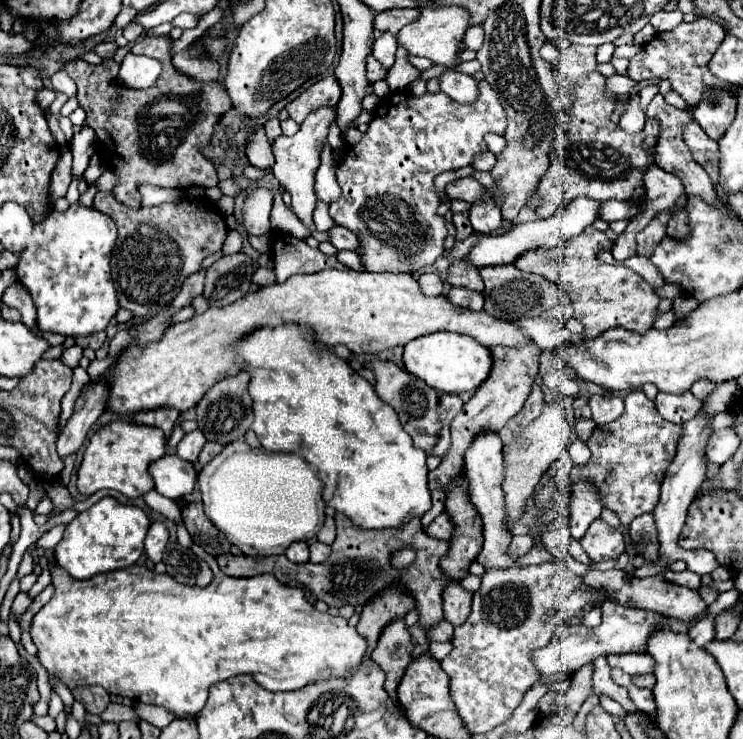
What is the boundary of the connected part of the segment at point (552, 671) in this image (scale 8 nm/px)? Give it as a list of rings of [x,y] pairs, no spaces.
[[[611,601],[603,603],[601,611],[603,611],[603,621],[599,627],[565,625],[555,633],[555,637],[551,639],[551,643],[547,647],[535,651],[535,665],[539,665],[539,673],[543,673],[545,677],[557,675],[557,673],[571,675],[601,655],[607,657],[607,655],[623,655],[623,653],[645,653],[647,643],[657,629],[669,629],[673,633],[687,633],[697,621],[701,621],[709,615],[709,611],[705,611],[703,615],[697,615],[691,621],[683,621],[683,619],[675,619],[675,617],[663,617],[655,611],[623,609],[619,605],[611,605]]]

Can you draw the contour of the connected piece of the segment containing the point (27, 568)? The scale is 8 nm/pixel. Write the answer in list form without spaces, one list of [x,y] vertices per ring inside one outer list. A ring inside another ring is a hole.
[[[27,550],[22,558],[22,561],[19,565],[19,569],[17,571],[16,577],[18,579],[22,578],[24,575],[28,575],[33,572],[33,558],[32,552]]]

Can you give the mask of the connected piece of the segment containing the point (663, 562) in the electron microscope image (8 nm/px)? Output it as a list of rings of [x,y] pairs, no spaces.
[[[697,413],[695,419],[687,421],[683,425],[683,437],[681,437],[681,443],[679,443],[679,449],[677,449],[677,457],[673,459],[669,471],[667,471],[667,477],[661,485],[661,499],[653,511],[653,517],[655,517],[655,525],[657,525],[657,531],[659,531],[659,557],[657,561],[653,563],[645,563],[641,565],[639,569],[635,569],[635,577],[655,577],[655,575],[663,575],[665,571],[669,571],[669,565],[677,559],[683,559],[691,571],[703,575],[703,573],[711,573],[715,567],[717,567],[717,561],[715,561],[715,555],[711,551],[685,551],[679,547],[677,539],[679,539],[679,533],[681,533],[681,527],[683,527],[683,521],[685,521],[685,515],[687,515],[687,507],[691,505],[691,501],[695,499],[695,493],[699,489],[699,485],[705,481],[705,443],[707,443],[707,437],[711,435],[711,429],[707,427],[707,417],[703,413]]]

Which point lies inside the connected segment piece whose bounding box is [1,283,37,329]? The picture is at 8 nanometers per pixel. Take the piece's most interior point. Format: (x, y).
(15, 296)

